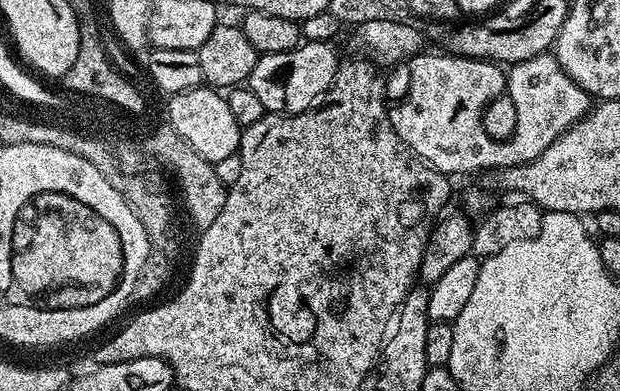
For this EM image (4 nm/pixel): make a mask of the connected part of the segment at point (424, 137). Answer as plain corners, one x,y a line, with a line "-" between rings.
419,52
409,58
410,86
406,98
392,113
394,130
413,153
436,171
447,175
454,173
482,173
520,166
538,158
564,131
580,121
592,108
592,98
567,75
551,52
536,56
536,107
534,125
526,125
526,141
516,141
514,149
496,141
484,129
470,129
466,113
454,113
454,101
462,101
462,89
450,85
449,52

